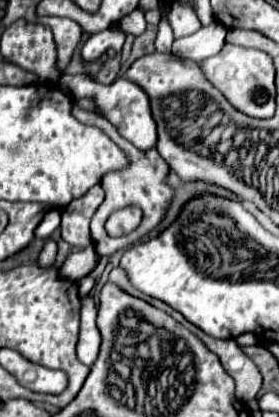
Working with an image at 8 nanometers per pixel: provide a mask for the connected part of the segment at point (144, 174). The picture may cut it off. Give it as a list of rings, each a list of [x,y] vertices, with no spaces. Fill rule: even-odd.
[[[74,100],[72,116],[74,116],[76,120],[80,120],[82,124],[100,128],[106,136],[110,136],[110,140],[112,140],[114,144],[118,144],[120,148],[124,148],[124,152],[128,152],[128,166],[124,166],[124,168],[120,168],[120,170],[112,170],[112,172],[108,172],[108,174],[102,178],[102,188],[104,188],[104,192],[106,192],[106,198],[104,198],[104,202],[100,204],[100,208],[96,210],[96,214],[92,216],[92,224],[90,224],[92,242],[94,242],[96,252],[98,252],[100,256],[112,256],[116,250],[128,248],[128,246],[136,244],[138,240],[142,240],[150,230],[154,230],[154,228],[164,220],[164,216],[166,216],[166,212],[168,212],[168,208],[170,208],[170,204],[172,204],[172,200],[174,200],[174,188],[166,182],[170,168],[168,168],[166,160],[158,154],[156,148],[138,150],[138,148],[132,146],[128,140],[124,140],[124,138],[118,134],[118,130],[116,130],[104,116],[100,116],[98,112],[92,112],[92,110],[84,110],[76,100]],[[130,204],[142,208],[142,212],[144,212],[142,224],[140,224],[132,234],[128,234],[128,236],[124,236],[124,238],[110,238],[110,236],[106,234],[106,230],[104,230],[106,218],[112,214],[112,210],[118,210],[118,208],[130,206]]]

